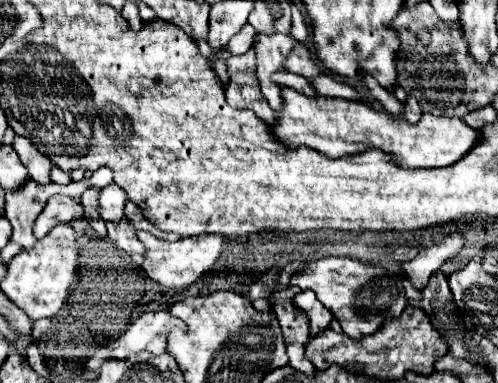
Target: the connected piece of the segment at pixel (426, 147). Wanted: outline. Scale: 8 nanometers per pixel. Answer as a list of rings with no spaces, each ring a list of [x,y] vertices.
[[[282,88],[282,96],[284,108],[276,112],[278,124],[272,128],[274,136],[290,148],[308,146],[330,158],[354,156],[368,148],[380,148],[398,156],[396,164],[402,168],[438,168],[458,162],[478,140],[478,130],[472,130],[460,118],[422,114],[418,124],[410,124],[390,112],[378,112],[366,104],[344,98],[310,98],[292,88]]]

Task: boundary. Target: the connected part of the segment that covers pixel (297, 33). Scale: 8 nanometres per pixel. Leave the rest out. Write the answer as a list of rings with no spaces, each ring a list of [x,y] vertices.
[[[294,2],[290,6],[292,6],[292,30],[290,30],[290,34],[298,42],[306,42],[306,38],[308,38],[308,26],[304,22],[304,16],[302,16],[302,12],[298,10],[298,6]]]

